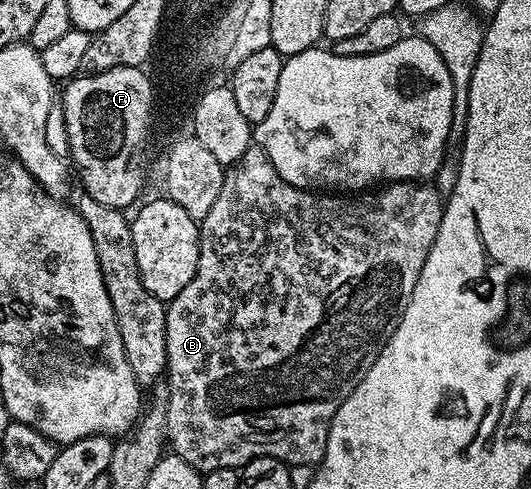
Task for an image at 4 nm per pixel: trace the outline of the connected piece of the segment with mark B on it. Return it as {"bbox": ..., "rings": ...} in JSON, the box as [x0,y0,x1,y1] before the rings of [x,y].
{"bbox":[165,145,445,473],"rings":[[[252,145],[247,152],[226,168],[221,193],[217,193],[217,201],[213,201],[213,209],[205,213],[199,223],[199,260],[193,281],[177,293],[167,304],[167,320],[165,321],[165,345],[167,346],[167,368],[165,382],[169,389],[167,398],[167,433],[166,442],[174,454],[179,455],[193,469],[206,473],[213,469],[233,467],[242,468],[250,459],[268,455],[280,459],[282,463],[311,463],[317,465],[323,459],[323,450],[327,444],[327,434],[331,428],[331,418],[341,409],[341,405],[361,385],[365,373],[377,361],[381,349],[387,344],[397,329],[399,319],[409,305],[409,297],[413,297],[413,285],[417,285],[417,277],[421,277],[421,269],[425,265],[425,257],[429,257],[429,249],[433,249],[433,241],[437,241],[437,229],[441,229],[441,217],[445,199],[438,194],[434,186],[423,181],[405,183],[389,183],[364,194],[354,209],[366,221],[365,245],[359,241],[351,243],[357,233],[331,233],[327,237],[327,193],[316,193],[311,189],[289,185],[273,169],[273,161],[269,161],[263,148]]]}

